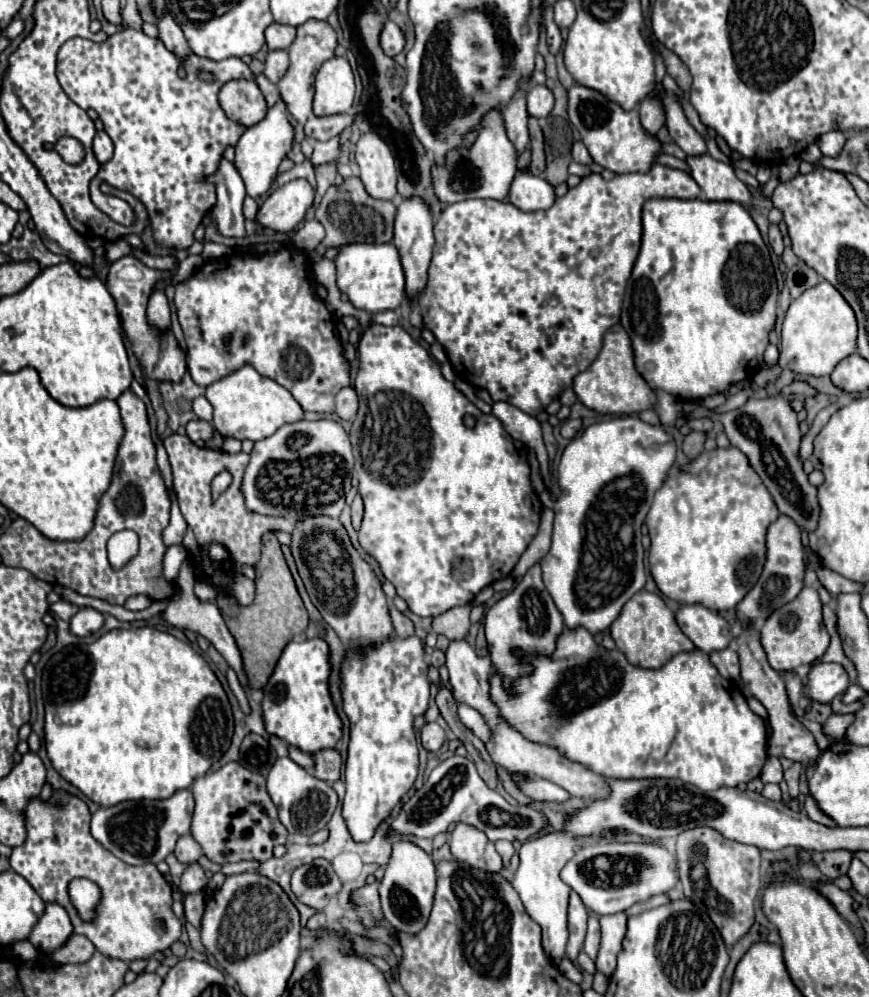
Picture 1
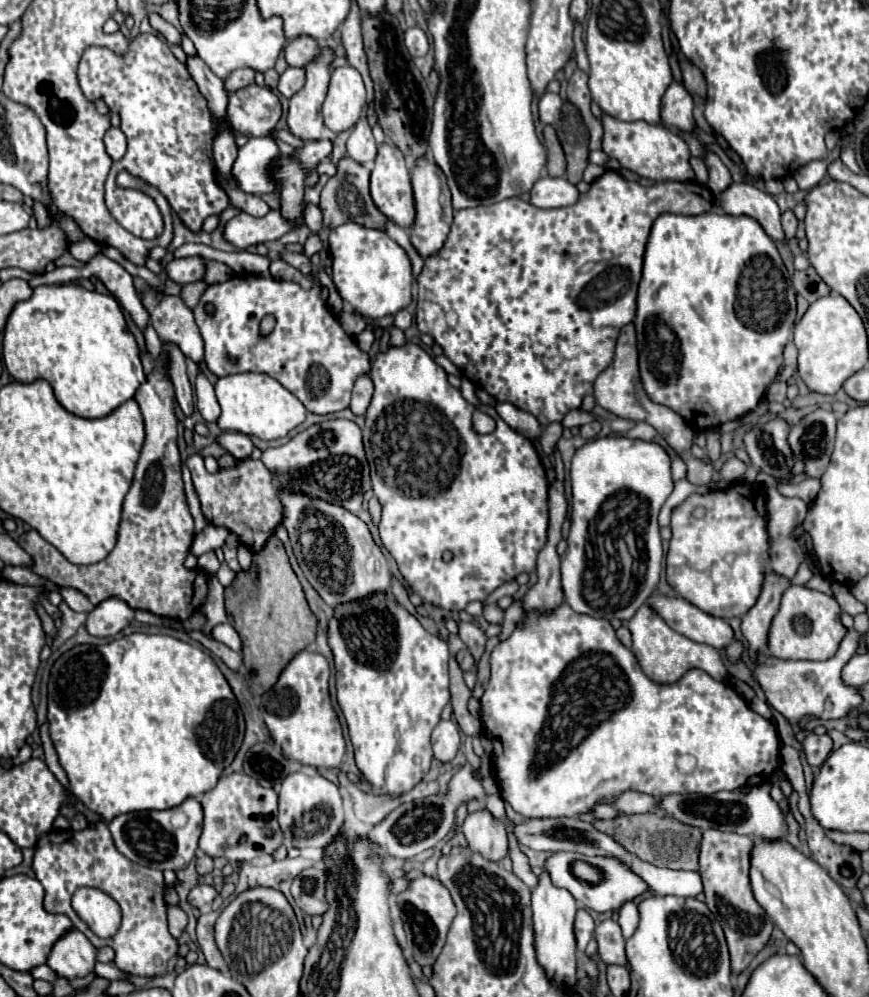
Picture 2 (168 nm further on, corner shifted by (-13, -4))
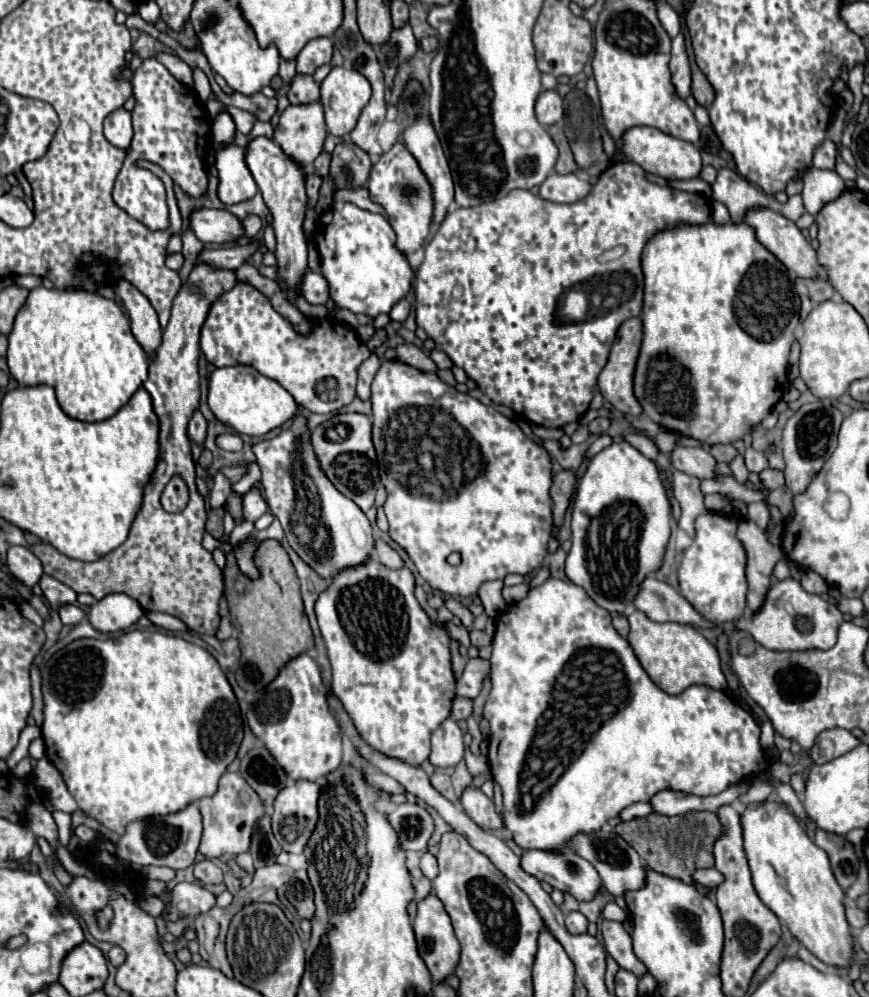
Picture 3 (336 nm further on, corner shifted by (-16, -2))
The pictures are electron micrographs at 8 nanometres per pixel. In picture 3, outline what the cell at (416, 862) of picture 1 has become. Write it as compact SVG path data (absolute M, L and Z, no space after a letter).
M430 893L422 901L418 901L418 913L416 913L412 927L414 927L414 933L416 933L416 941L418 941L418 953L420 953L422 961L426 963L432 979L444 981L454 971L454 967L458 963L460 945L458 945L458 939L454 935L452 921L450 921L450 917L444 909L444 903L434 893Z

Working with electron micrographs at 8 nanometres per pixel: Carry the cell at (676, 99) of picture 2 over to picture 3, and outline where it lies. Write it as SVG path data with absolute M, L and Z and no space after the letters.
M680 33L672 41L672 59L670 59L670 71L672 71L672 85L680 99L686 99L690 95L690 65L684 49L684 35Z

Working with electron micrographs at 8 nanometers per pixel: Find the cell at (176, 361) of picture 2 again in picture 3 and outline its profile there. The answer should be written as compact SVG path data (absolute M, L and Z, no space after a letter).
M194 411L192 419L190 419L190 425L188 425L188 433L190 433L190 437L198 445L204 443L204 437L206 437L206 419L204 419L204 415L200 411Z

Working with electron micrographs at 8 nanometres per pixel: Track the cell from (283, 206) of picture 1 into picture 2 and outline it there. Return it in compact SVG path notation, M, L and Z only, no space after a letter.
M241 211L231 221L225 223L223 237L237 249L247 249L251 245L279 239L291 229L293 229L293 223L281 219L279 211L269 211L265 217L251 217Z

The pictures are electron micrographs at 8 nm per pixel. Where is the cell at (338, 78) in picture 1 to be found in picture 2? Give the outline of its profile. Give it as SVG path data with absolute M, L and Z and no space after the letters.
M343 65L331 73L329 93L323 103L325 125L333 133L351 129L365 105L365 85L357 69Z

